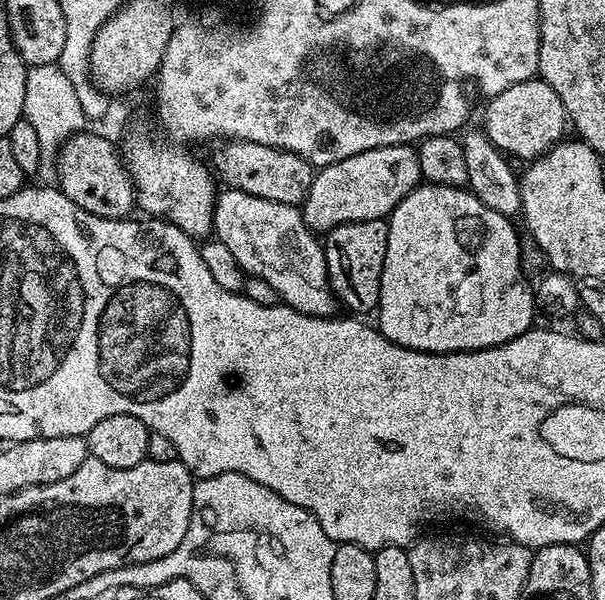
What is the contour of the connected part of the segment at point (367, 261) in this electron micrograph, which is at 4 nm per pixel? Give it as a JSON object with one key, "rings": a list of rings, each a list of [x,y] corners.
{"rings":[[[385,220],[354,221],[343,223],[327,232],[323,240],[324,260],[328,270],[328,283],[332,286],[332,294],[341,304],[349,307],[349,312],[375,312],[380,305],[380,286],[382,285],[382,269],[386,261],[386,245],[388,244],[388,225]]]}

